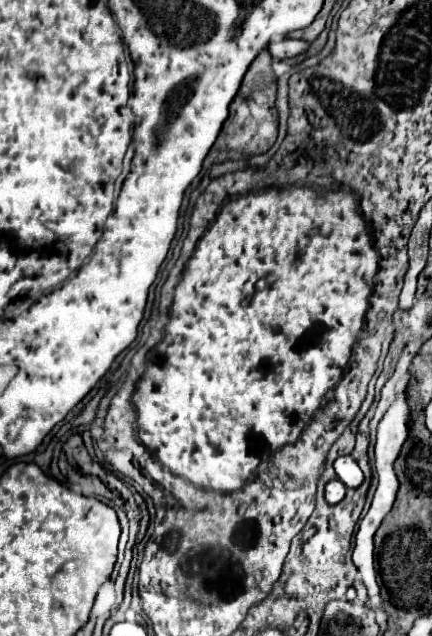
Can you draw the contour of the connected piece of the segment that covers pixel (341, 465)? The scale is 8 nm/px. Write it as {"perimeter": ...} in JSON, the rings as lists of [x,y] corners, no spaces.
{"perimeter":[[[344,455],[344,457],[338,457],[336,463],[334,463],[334,469],[338,473],[338,479],[350,487],[350,489],[356,489],[362,485],[364,481],[364,473],[362,469],[358,467],[358,463],[350,457],[350,455]]]}

